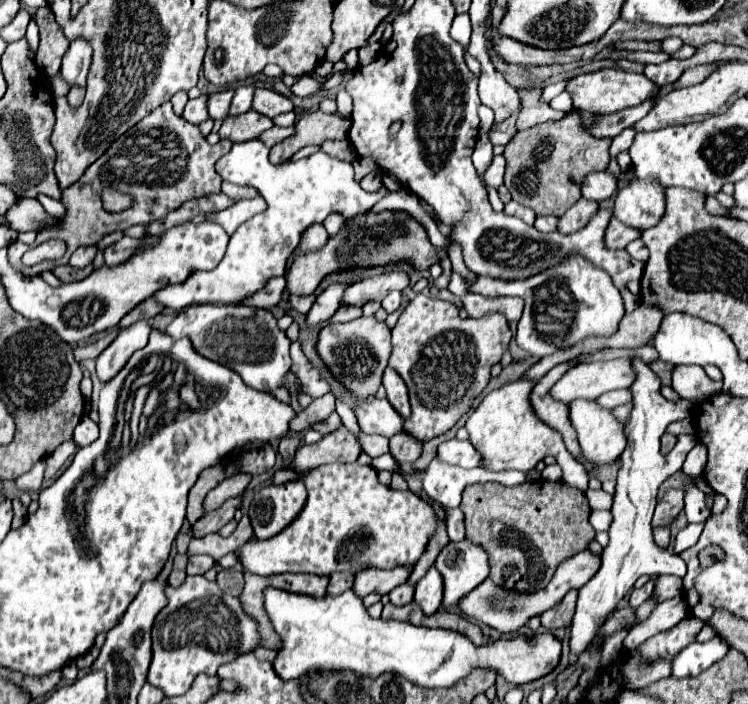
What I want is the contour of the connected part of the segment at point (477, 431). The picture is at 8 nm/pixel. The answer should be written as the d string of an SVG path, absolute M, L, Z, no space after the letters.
M518 378L514 382L508 382L506 386L500 386L498 390L490 392L480 406L474 410L474 414L466 420L466 430L470 434L470 442L476 450L484 456L484 468L488 470L532 470L540 460L544 460L548 454L554 454L562 466L562 480L576 486L578 490L588 490L588 474L582 464L576 464L572 460L570 452L566 450L562 436L552 430L548 424L540 422L532 410L530 404L530 392L536 380Z

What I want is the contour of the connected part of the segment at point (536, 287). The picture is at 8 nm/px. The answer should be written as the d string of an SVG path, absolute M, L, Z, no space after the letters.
M572 254L572 258L564 258L560 266L552 266L552 270L544 270L532 278L524 278L520 282L500 282L500 278L484 278L476 276L472 282L452 272L448 290L456 296L464 296L468 292L476 292L480 296L520 296L524 300L524 314L518 324L516 342L522 350L534 356L546 356L560 352L562 348L574 346L578 340L586 336L610 336L616 332L620 318L624 316L624 302L620 290L612 284L610 274L592 266L580 254Z

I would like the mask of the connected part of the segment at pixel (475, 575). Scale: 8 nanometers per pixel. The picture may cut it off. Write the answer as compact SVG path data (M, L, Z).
M470 540L448 542L434 566L444 578L444 606L454 606L462 596L488 578L488 556Z

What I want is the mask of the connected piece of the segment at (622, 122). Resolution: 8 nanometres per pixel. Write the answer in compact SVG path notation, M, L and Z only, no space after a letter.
M654 100L644 102L640 106L634 106L634 108L626 108L626 110L614 112L614 114L598 114L598 116L596 114L588 114L588 112L580 112L582 126L596 138L614 138L624 128L628 128L634 122L638 122L640 118L644 118L650 112L652 104L654 104Z

